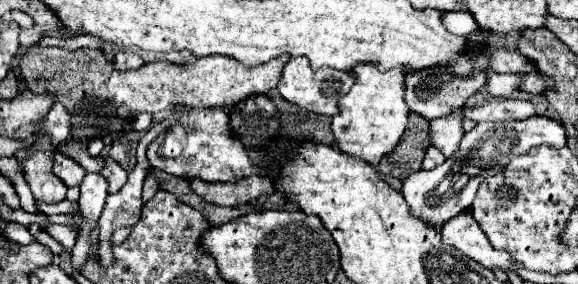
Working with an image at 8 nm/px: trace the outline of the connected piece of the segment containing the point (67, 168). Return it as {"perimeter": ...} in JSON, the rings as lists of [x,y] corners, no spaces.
{"perimeter":[[[54,151],[54,164],[53,164],[54,175],[60,177],[68,187],[72,185],[80,185],[80,181],[84,179],[86,175],[86,169],[76,163],[74,159],[70,159],[68,155],[60,153],[60,151]]]}

